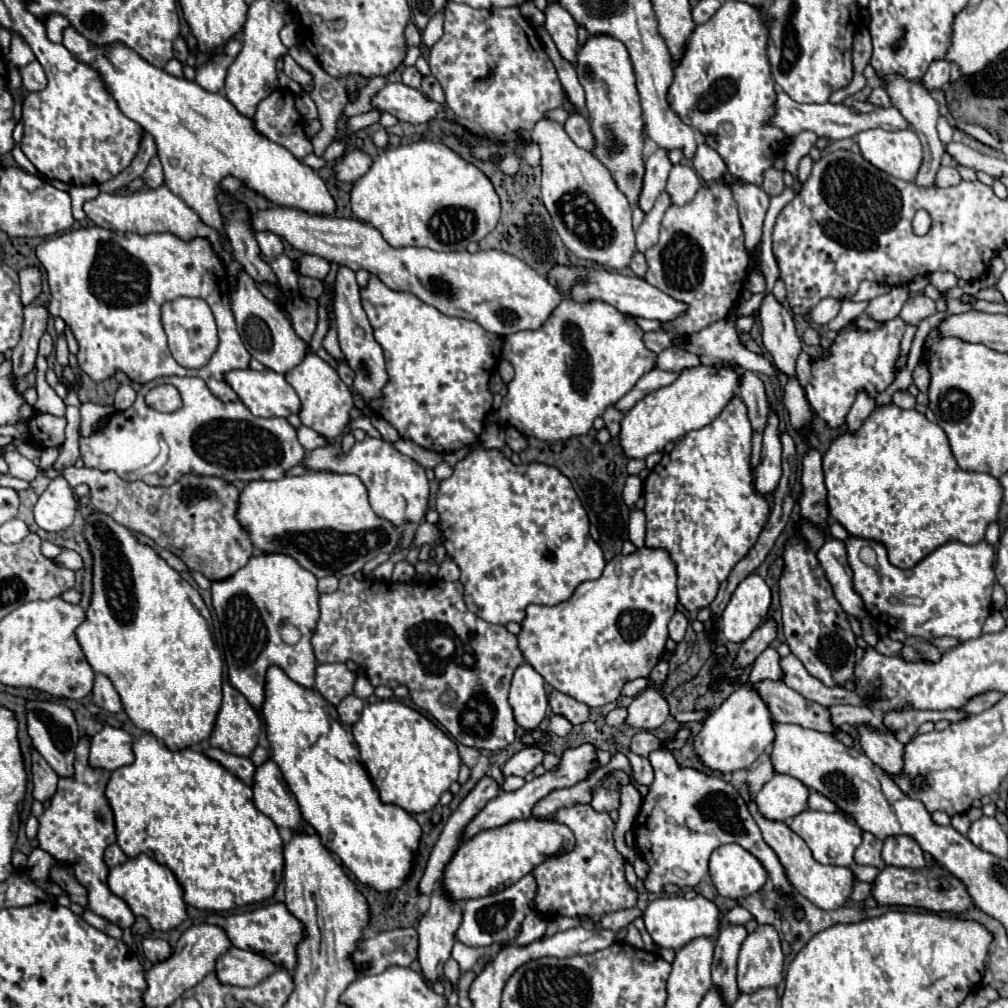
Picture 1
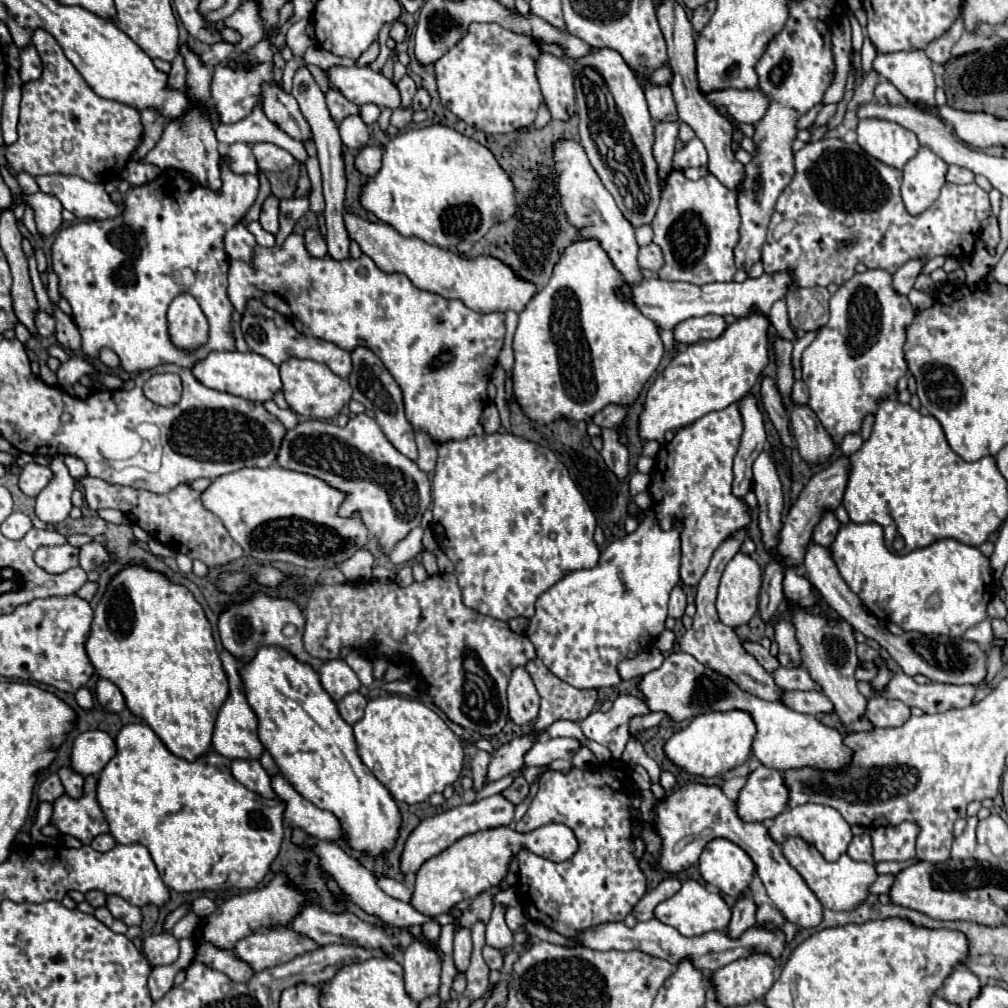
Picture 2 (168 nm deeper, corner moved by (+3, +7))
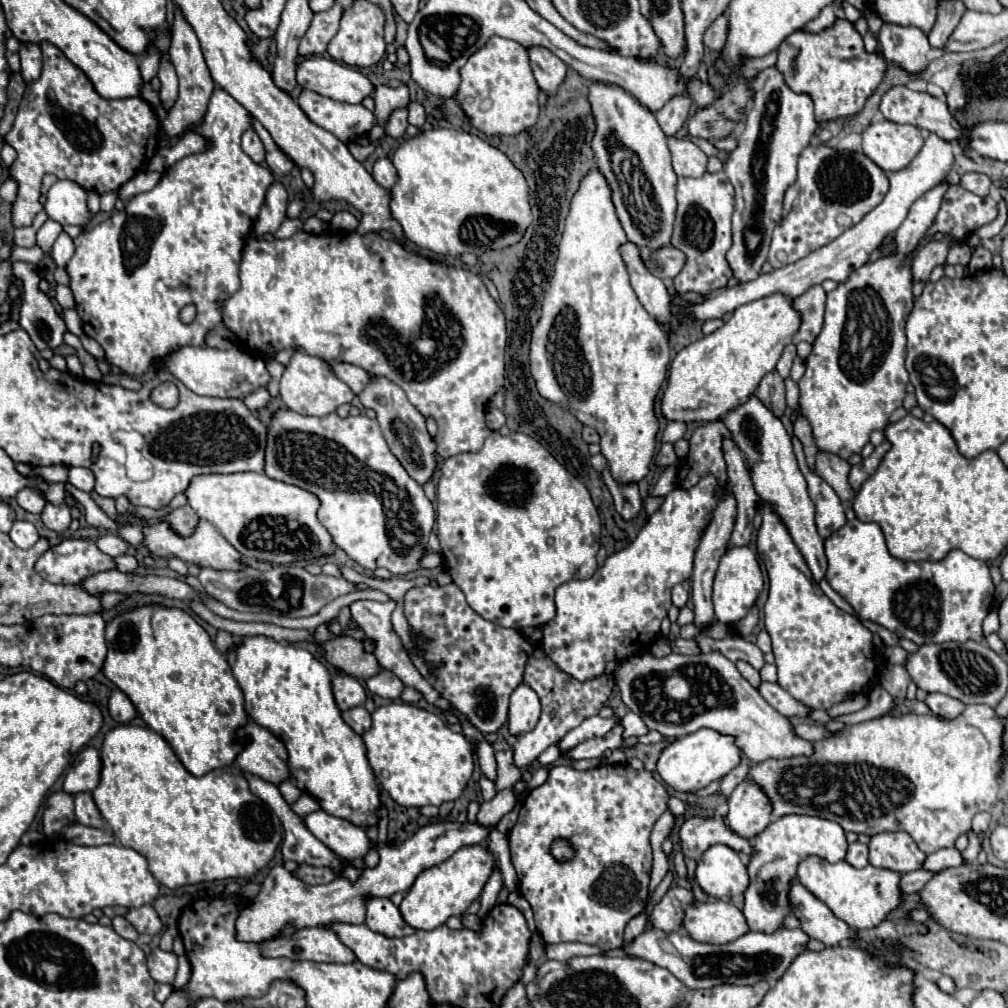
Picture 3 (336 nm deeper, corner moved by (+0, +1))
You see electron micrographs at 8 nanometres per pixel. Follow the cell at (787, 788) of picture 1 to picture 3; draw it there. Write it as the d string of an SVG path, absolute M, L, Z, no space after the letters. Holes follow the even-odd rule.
M749 779L735 787L727 803L729 813L725 817L725 823L739 837L751 839L771 823L771 803L761 787Z

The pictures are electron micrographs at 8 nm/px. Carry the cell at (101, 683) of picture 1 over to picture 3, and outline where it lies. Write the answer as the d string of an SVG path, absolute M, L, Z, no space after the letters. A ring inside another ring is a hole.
M113 691L109 697L109 713L117 723L129 723L133 717L137 717L137 709L131 703L131 699L123 691Z

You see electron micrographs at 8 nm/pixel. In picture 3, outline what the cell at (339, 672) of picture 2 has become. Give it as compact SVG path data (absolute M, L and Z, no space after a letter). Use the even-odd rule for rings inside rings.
M345 673L333 675L333 695L335 695L337 707L341 711L365 705L365 699L367 699L367 693L365 693L365 687L361 685L361 681L351 675L345 675Z

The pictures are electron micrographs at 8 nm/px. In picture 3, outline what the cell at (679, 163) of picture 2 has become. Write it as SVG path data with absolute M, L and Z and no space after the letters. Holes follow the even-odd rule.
M669 137L669 149L673 155L673 169L679 177L699 177L705 173L707 155L695 143Z

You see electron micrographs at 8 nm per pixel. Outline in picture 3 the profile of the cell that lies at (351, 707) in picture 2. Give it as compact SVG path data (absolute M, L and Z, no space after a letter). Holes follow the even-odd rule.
M355 707L349 711L343 711L343 719L357 735L363 735L363 731L367 731L371 727L371 715L367 713L365 707Z

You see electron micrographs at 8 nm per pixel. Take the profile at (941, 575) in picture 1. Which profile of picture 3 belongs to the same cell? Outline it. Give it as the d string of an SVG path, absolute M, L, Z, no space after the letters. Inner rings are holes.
M847 521L825 539L829 585L863 621L877 623L917 645L947 641L983 641L981 623L993 605L993 581L985 561L955 549L943 561L901 561L885 545L877 523Z

